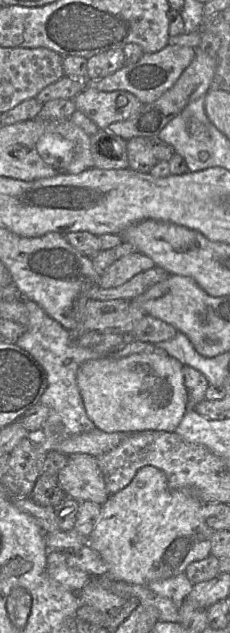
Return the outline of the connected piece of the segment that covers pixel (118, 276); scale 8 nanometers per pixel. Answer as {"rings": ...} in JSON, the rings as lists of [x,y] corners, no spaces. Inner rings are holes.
{"rings":[[[140,253],[125,255],[111,264],[100,276],[98,286],[103,289],[118,287],[129,281],[135,275],[152,269],[154,261]]]}

